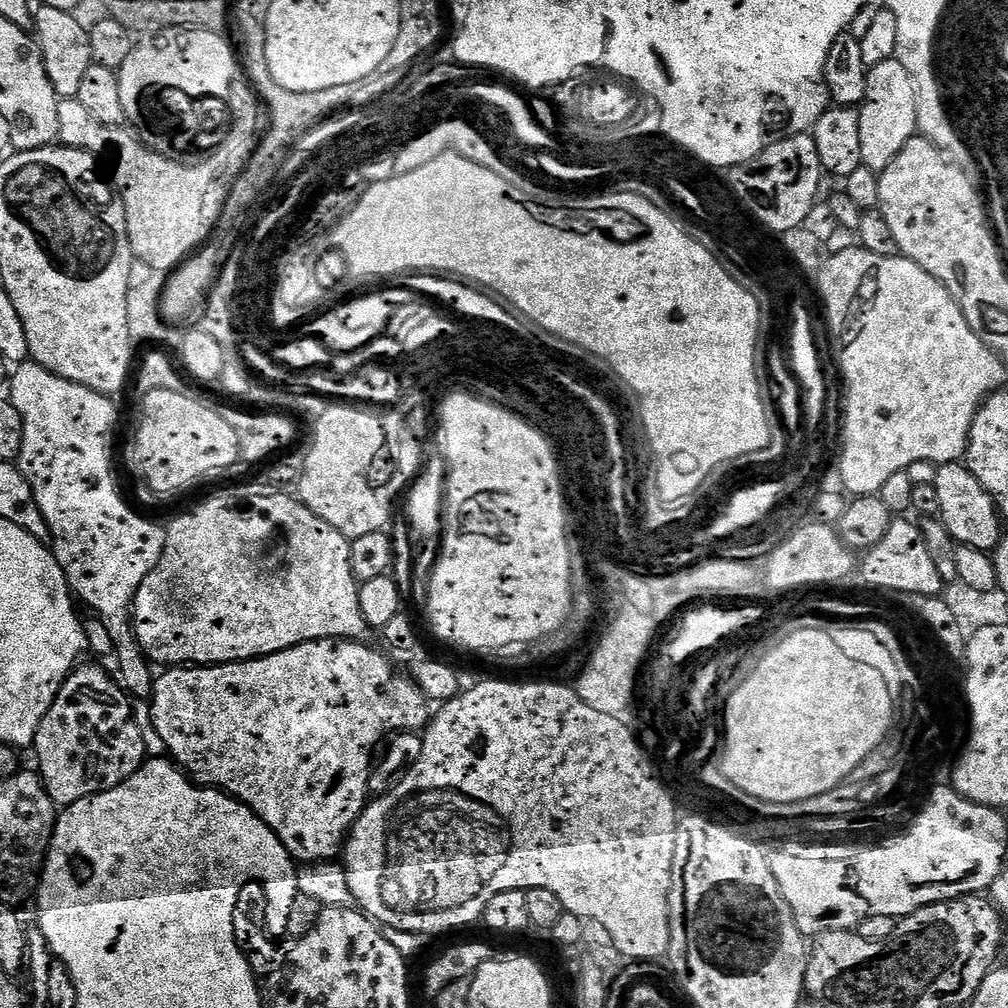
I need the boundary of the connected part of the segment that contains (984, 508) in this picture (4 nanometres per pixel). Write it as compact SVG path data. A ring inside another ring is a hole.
M960 462L941 464L938 467L935 485L938 490L938 502L942 505L938 517L939 523L944 523L945 530L956 539L955 543L965 544L974 550L982 550L989 554L995 553L1002 535L1002 529L1000 529L1002 517L996 501L981 486L978 478L974 478L972 471Z

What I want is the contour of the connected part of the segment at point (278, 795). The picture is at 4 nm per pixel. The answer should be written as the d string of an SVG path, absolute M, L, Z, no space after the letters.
M315 640L269 656L260 656L257 660L240 660L237 664L169 667L161 671L164 672L161 676L159 673L155 677L152 685L150 718L154 722L154 730L158 730L158 738L162 738L167 755L189 777L195 778L201 785L219 788L240 803L246 804L248 809L280 839L293 861L304 866L335 861L343 853L344 842L348 839L348 834L352 831L364 805L370 799L368 779L372 773L374 753L387 737L398 732L419 733L430 723L428 697L417 686L411 675L404 673L403 676L402 673L395 672L400 670L394 667L393 661L379 647L377 648L371 648L368 642L359 640Z

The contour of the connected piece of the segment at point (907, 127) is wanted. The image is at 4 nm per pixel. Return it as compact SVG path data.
M895 58L878 62L868 69L866 98L859 105L860 133L862 137L862 165L877 174L884 172L894 158L917 135L916 131L916 86L912 76Z

